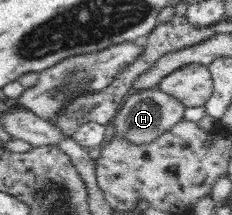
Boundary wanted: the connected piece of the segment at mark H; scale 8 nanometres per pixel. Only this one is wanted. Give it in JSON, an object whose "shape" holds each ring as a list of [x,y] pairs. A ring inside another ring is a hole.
{"shape":[[[156,88],[130,92],[111,121],[115,128],[114,135],[122,136],[130,144],[149,144],[163,133],[169,132],[175,123],[183,120],[184,109],[184,104],[178,101],[178,98],[174,98]]]}

